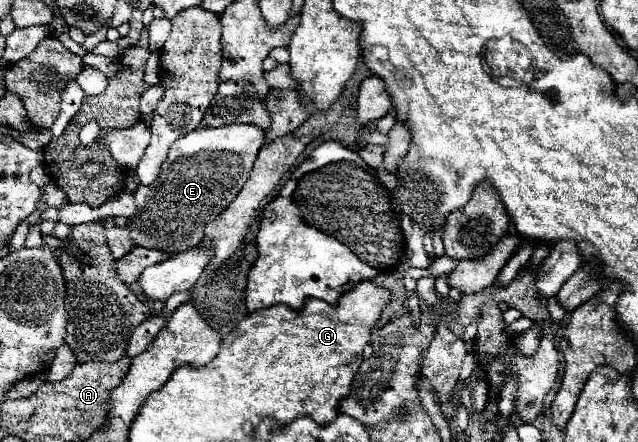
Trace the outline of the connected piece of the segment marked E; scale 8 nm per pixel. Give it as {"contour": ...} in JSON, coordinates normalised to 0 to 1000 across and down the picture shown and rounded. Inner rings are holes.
{"contour":[[[390,281],[309,290],[281,312],[265,339],[249,412],[243,412],[243,421],[218,421],[212,434],[215,480],[202,493],[202,520],[212,552],[268,566],[268,575],[312,552],[321,520],[315,511],[337,498],[365,457],[387,412],[412,326],[412,294]]]}

